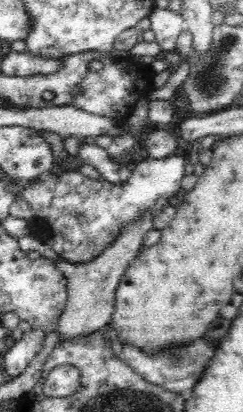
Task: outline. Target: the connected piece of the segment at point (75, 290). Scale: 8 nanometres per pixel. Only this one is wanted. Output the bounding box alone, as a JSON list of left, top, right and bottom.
[52,212,154,341]

